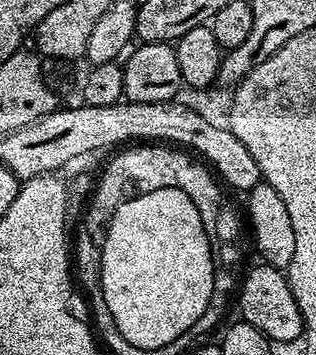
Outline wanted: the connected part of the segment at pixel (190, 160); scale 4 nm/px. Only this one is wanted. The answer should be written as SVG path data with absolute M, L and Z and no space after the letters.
M147 142L142 146L127 146L116 152L119 153L104 166L99 180L97 176L97 183L85 208L86 235L98 242L106 238L107 227L117 206L141 194L161 190L162 184L179 184L181 194L189 194L189 202L197 206L197 214L201 216L215 216L215 200L225 200L225 196L215 196L215 188L220 185L216 173L206 163L200 162L194 155L178 147L156 146Z

